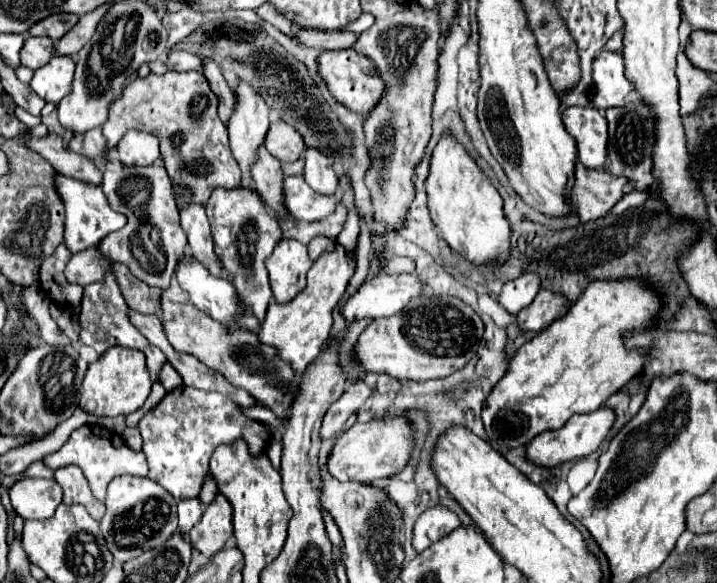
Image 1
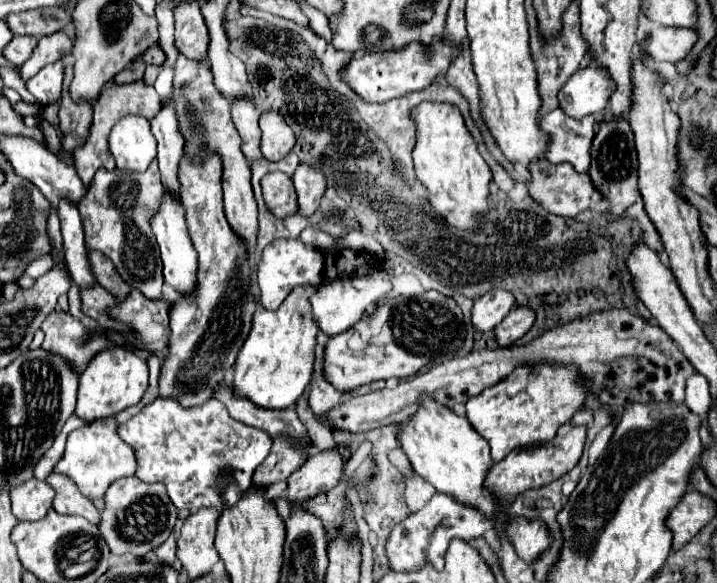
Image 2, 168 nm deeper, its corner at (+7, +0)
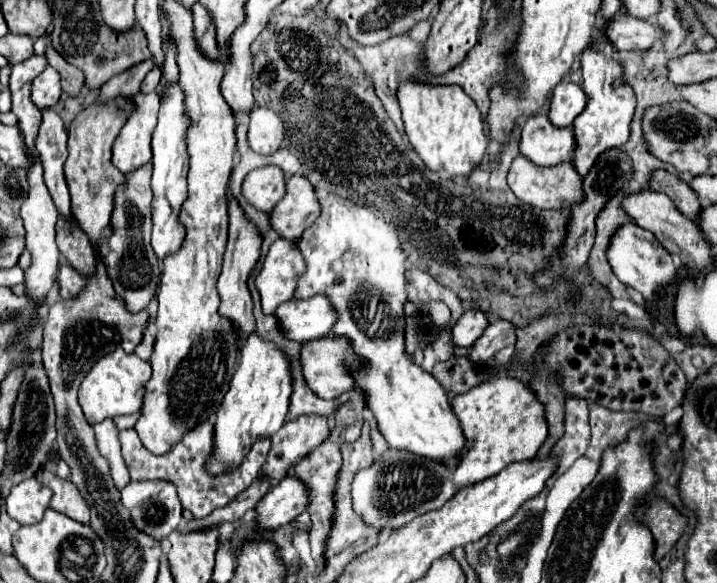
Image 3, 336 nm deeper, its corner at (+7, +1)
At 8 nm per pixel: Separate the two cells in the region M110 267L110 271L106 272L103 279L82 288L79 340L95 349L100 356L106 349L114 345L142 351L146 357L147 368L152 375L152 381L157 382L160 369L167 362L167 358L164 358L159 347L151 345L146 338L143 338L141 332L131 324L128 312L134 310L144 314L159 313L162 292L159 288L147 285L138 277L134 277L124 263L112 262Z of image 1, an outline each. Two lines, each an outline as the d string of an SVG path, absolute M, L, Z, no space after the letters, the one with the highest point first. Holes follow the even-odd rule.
M112 262L110 271L115 275L117 283L129 311L134 310L144 314L156 314L160 310L161 290L151 285L147 285L134 277L129 268L124 263Z
M112 271L106 272L106 275L100 281L86 285L82 288L82 291L81 313L79 314L81 326L81 330L78 333L79 340L95 349L100 356L106 349L114 345L122 345L122 347L142 351L146 357L147 368L149 368L149 372L152 375L152 381L157 382L160 369L167 362L167 358L164 358L164 354L159 350L159 347L151 345L146 338L143 338L141 332L131 324L128 316L129 306L127 306L125 298L123 298L119 284Z

